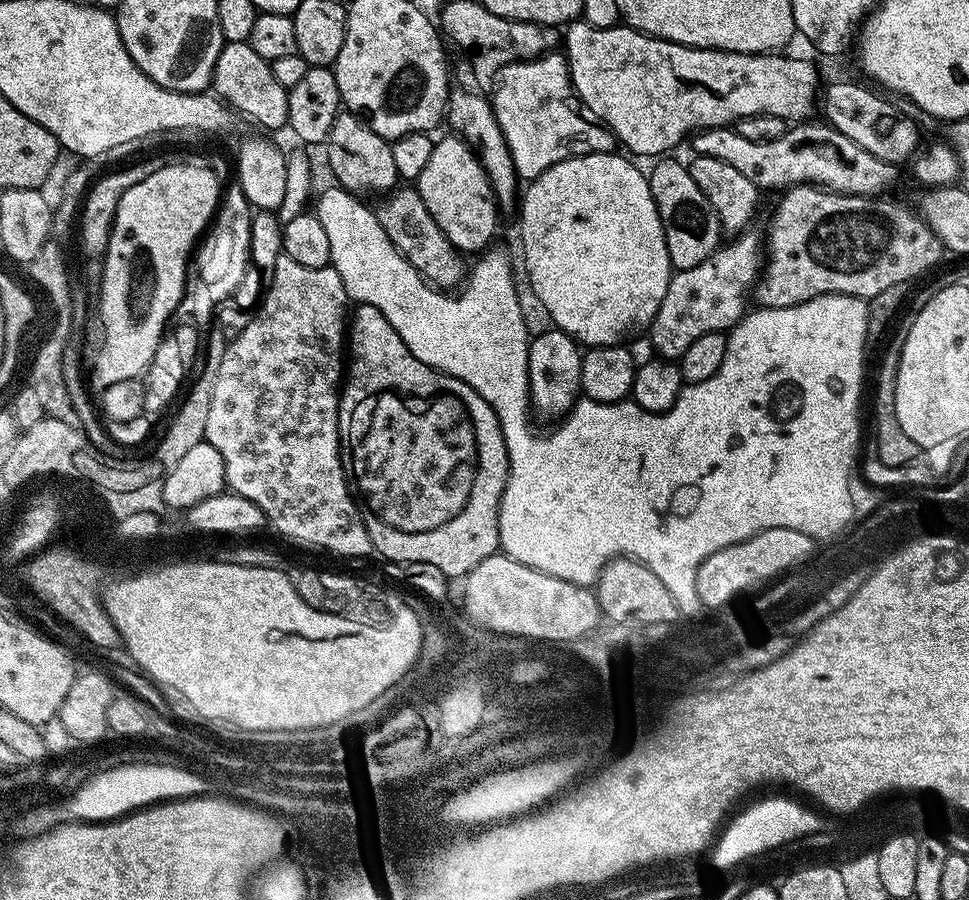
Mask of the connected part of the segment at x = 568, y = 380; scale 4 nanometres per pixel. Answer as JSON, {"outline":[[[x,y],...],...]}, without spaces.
{"outline":[[[548,326],[545,332],[531,337],[528,342],[528,398],[533,409],[544,416],[563,418],[581,399],[580,379],[584,352],[576,339],[558,327]]]}

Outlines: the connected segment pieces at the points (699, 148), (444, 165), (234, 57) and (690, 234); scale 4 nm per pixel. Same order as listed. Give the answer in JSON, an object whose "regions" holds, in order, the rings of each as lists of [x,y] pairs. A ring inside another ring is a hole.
{"regions":[[[[827,122],[812,123],[797,123],[789,127],[782,138],[774,138],[774,142],[749,142],[732,126],[704,128],[691,133],[691,151],[698,156],[719,158],[734,166],[761,190],[784,190],[798,184],[814,184],[829,192],[841,192],[847,196],[878,196],[895,186],[897,165],[884,164],[882,158],[874,158],[870,150],[862,150],[858,142],[850,142],[846,134]]],[[[455,134],[447,135],[436,140],[430,163],[422,169],[414,187],[452,245],[462,254],[480,254],[491,245],[488,243],[496,232],[496,196],[472,147]]],[[[246,42],[225,43],[224,49],[218,54],[218,62],[214,62],[211,87],[215,95],[223,100],[229,109],[237,113],[240,111],[242,115],[249,116],[254,123],[261,124],[264,128],[283,129],[288,123],[288,89],[283,88],[274,78],[271,63],[259,56]]],[[[660,158],[655,161],[652,172],[647,173],[650,194],[658,206],[658,214],[662,222],[662,230],[666,238],[666,250],[670,254],[673,269],[690,270],[690,266],[698,266],[722,243],[720,219],[710,206],[706,194],[698,190],[698,182],[690,178],[687,167],[672,158]]]]}

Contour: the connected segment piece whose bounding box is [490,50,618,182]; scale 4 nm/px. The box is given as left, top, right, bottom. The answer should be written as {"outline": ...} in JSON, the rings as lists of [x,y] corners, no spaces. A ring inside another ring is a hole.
{"outline":[[[563,51],[547,52],[532,60],[507,64],[496,76],[490,99],[521,181],[531,182],[550,170],[550,166],[575,156],[617,151],[618,141],[610,129],[593,122],[578,107]]]}

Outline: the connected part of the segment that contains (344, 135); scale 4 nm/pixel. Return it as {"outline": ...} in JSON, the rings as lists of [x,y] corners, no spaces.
{"outline":[[[342,110],[334,118],[334,126],[326,141],[328,164],[336,175],[335,183],[345,188],[349,194],[360,192],[380,192],[388,194],[397,187],[398,177],[394,170],[392,145],[383,140],[365,120],[359,120],[353,112]]]}

